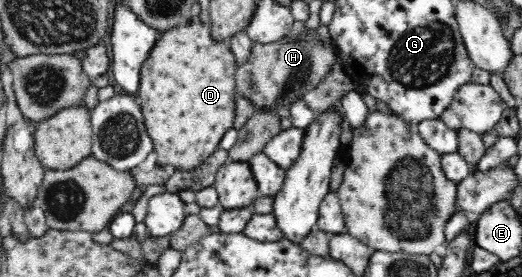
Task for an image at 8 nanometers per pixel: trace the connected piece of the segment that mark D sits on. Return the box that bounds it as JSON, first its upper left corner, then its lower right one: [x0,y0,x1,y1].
[141,20,235,170]

